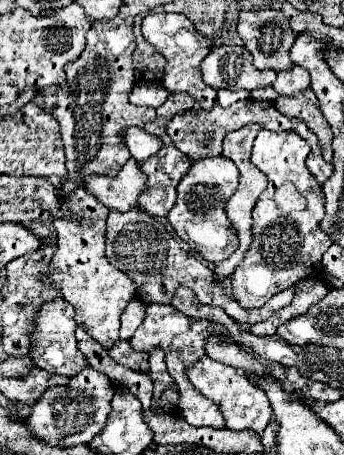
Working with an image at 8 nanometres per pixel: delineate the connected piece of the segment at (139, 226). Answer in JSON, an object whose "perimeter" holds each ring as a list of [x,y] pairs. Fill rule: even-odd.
{"perimeter":[[[133,207],[129,211],[111,211],[107,217],[107,259],[127,273],[127,277],[137,285],[137,297],[141,297],[143,303],[165,303],[171,305],[171,299],[177,291],[177,287],[189,287],[195,291],[197,299],[205,305],[223,307],[225,313],[243,325],[253,325],[259,321],[269,319],[277,309],[289,305],[295,297],[295,287],[289,287],[281,293],[277,293],[269,303],[265,303],[259,309],[243,309],[237,301],[227,299],[223,295],[221,283],[215,283],[213,273],[207,265],[201,263],[197,255],[187,253],[181,249],[179,241],[167,231],[167,227],[157,221],[155,217],[147,215],[139,207]]]}

